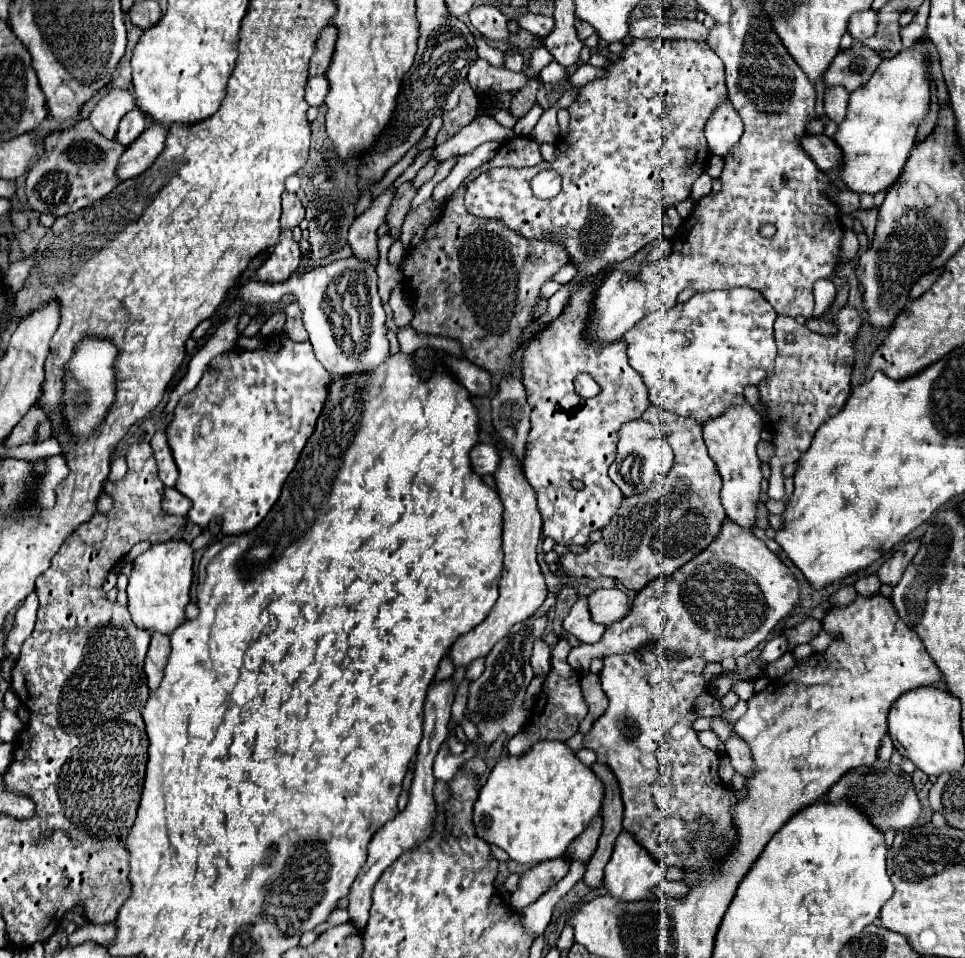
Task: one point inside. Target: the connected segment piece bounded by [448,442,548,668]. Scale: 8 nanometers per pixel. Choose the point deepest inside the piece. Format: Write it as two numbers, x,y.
522,589

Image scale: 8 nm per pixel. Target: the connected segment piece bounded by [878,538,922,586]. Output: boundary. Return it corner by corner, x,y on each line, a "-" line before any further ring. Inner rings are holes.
914,538
914,540
908,540
906,544
900,546
900,550
896,550
894,554
890,554
890,558
880,566
878,570
878,576
884,584
898,584
898,580
902,578
902,572
904,568
912,562
912,558
916,556
918,548
920,548
920,542
922,538

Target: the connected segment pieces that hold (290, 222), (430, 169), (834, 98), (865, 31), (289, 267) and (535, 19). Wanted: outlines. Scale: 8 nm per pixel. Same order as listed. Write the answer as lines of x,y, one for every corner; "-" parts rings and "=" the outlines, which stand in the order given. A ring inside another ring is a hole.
284,192
282,194
282,218
280,224
284,230
296,228
304,220
304,206
296,194
=
432,158
418,174
416,174
416,178
414,178
414,186
416,188
420,188
424,182
428,182
434,174
436,174
436,170
440,168
440,164
442,164
442,160
436,160
436,158
=
832,88
832,90
826,90
826,94
824,94
824,98
826,98
826,114
836,124
842,124
842,120
846,118
848,96
850,94
846,92
846,88
=
864,10
864,12
858,12
858,14
850,16
848,32
856,40
872,38
876,34
876,28
878,28
878,12
874,12
874,10
=
282,238
272,256
268,260
264,260
264,264
258,268
256,276
260,282
268,282
268,284
276,284
276,282
286,282
300,266
300,250
298,250
298,242
294,238
=
522,14
512,18
520,30
528,30
534,36
548,36
554,28
554,18
550,16
536,16
536,14

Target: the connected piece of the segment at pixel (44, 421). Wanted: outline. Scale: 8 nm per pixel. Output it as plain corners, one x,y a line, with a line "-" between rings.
34,404
28,414
14,426
10,436
4,440
4,448
8,450
10,446
22,446
22,444
40,444
52,436
52,422
50,416

